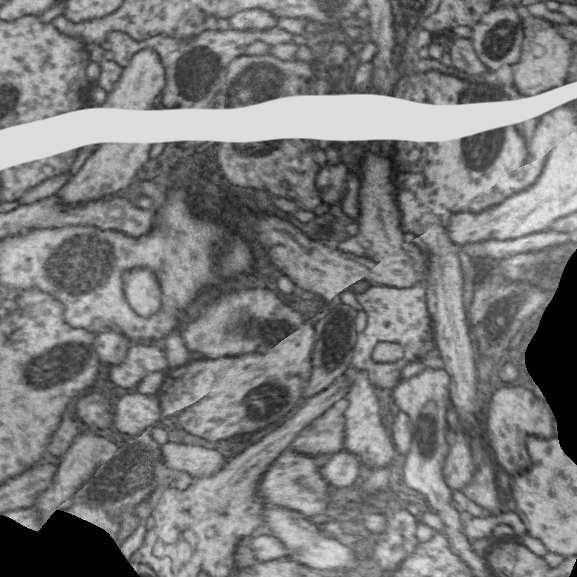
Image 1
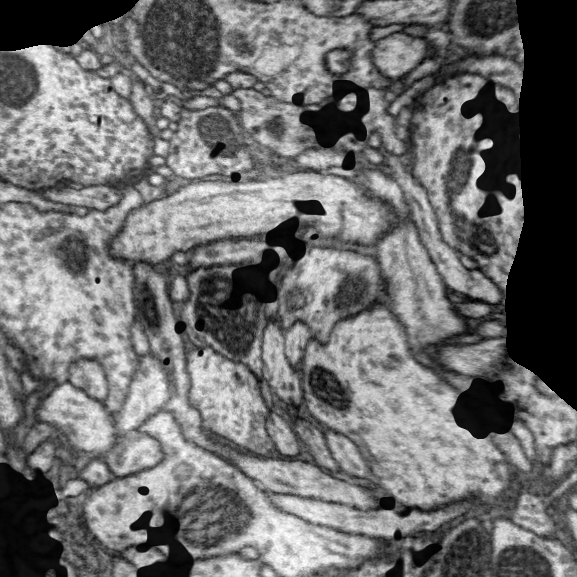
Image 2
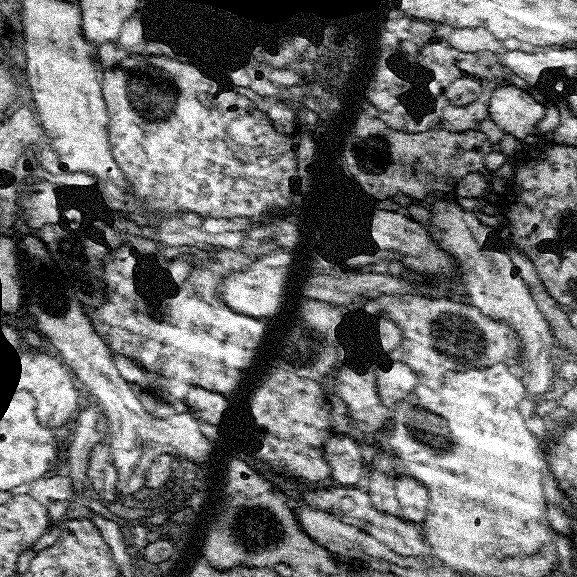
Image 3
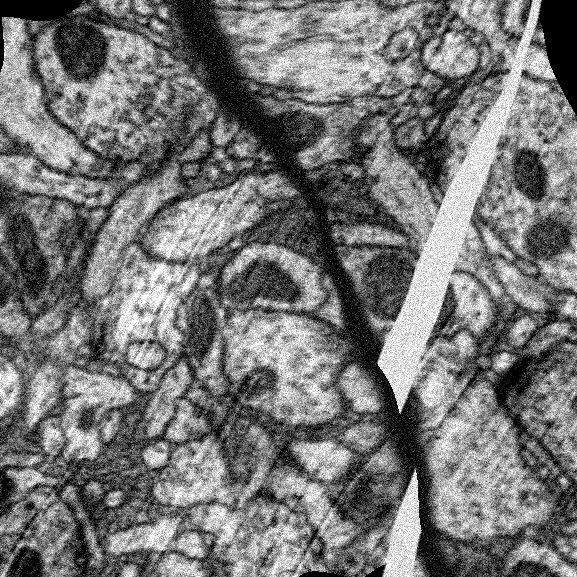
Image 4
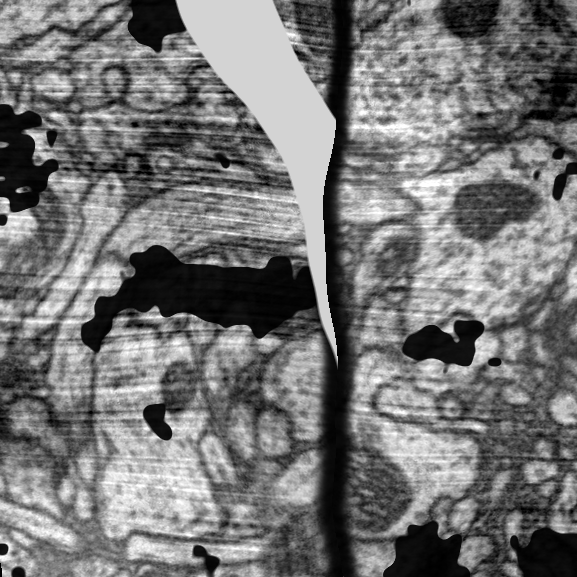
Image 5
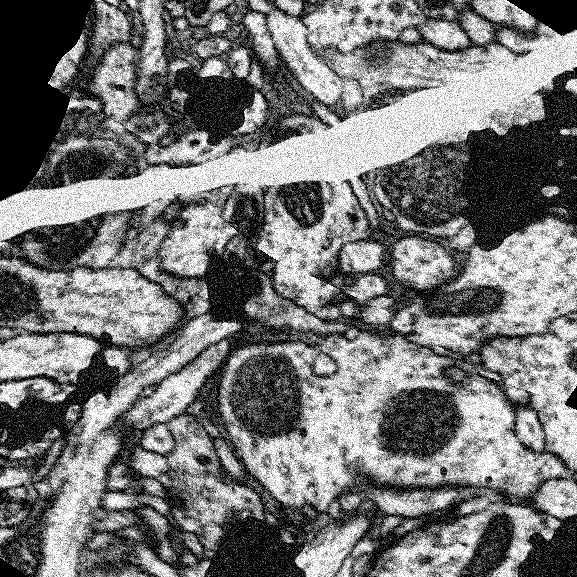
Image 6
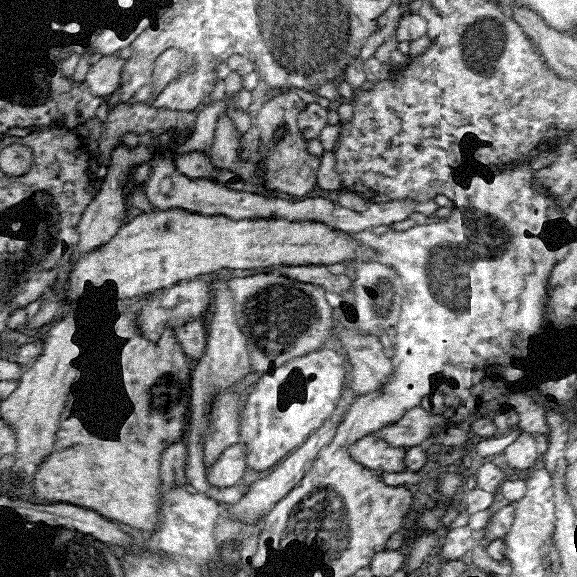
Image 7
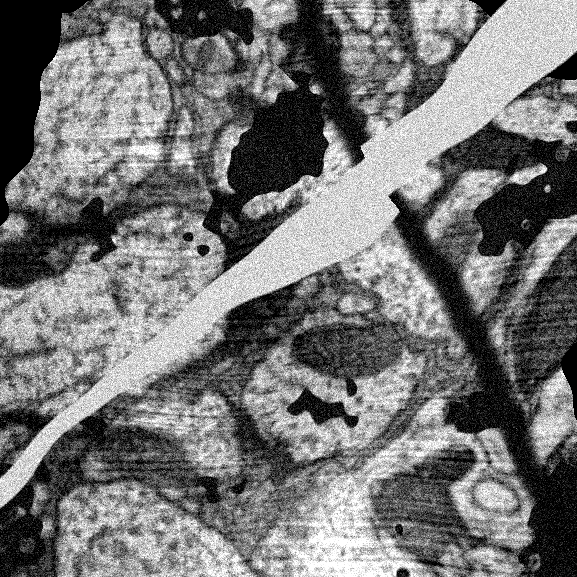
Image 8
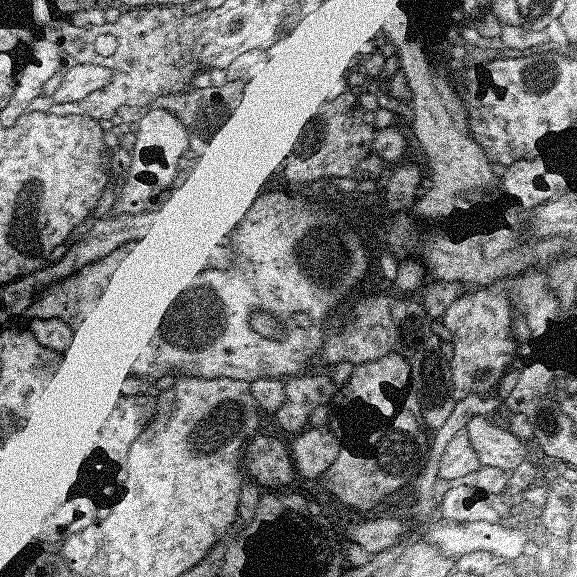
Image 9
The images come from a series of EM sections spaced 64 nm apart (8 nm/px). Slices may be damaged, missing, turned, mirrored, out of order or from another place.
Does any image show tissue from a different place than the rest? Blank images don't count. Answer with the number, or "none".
8

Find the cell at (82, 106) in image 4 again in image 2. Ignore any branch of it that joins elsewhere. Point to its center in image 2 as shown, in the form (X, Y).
(49, 121)

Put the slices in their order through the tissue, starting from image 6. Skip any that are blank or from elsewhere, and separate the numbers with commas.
6, 9, 1, 4, 3, 2, 5, 7

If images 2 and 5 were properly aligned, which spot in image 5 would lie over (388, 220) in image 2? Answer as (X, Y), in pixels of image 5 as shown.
(132, 235)

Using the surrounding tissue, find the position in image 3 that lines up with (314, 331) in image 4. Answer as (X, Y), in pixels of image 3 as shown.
(309, 394)

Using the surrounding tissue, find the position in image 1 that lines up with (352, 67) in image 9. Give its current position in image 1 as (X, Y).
(322, 42)

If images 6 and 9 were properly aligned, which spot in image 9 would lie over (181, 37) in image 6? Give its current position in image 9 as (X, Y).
(558, 466)

